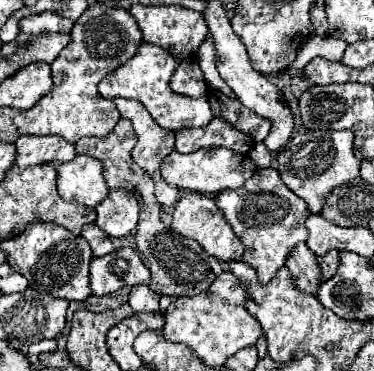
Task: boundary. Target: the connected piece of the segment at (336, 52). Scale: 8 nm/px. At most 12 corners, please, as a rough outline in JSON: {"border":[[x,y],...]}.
{"border":[[308,36],[296,62],[286,70],[302,70],[316,56],[342,58],[340,40]]}

